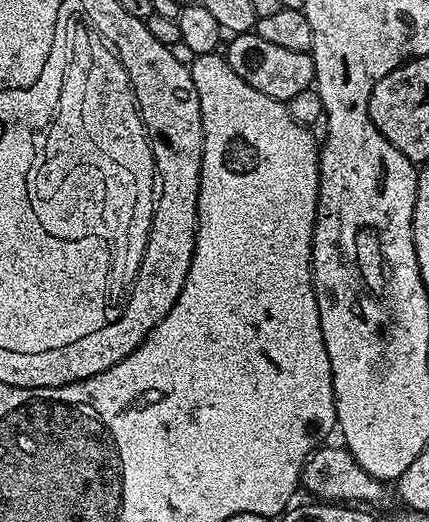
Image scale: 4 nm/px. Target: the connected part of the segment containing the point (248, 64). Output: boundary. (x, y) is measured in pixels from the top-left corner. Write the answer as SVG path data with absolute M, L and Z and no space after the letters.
M254 33L237 35L230 41L232 43L228 45L227 51L225 47L227 64L233 69L233 73L237 73L237 77L241 77L241 81L245 81L249 85L253 85L253 89L265 93L265 97L273 97L280 101L292 101L291 99L297 98L306 87L310 88L314 84L315 62L311 60L308 52L293 53L293 49L284 49L278 45L272 45L271 42L257 37Z

